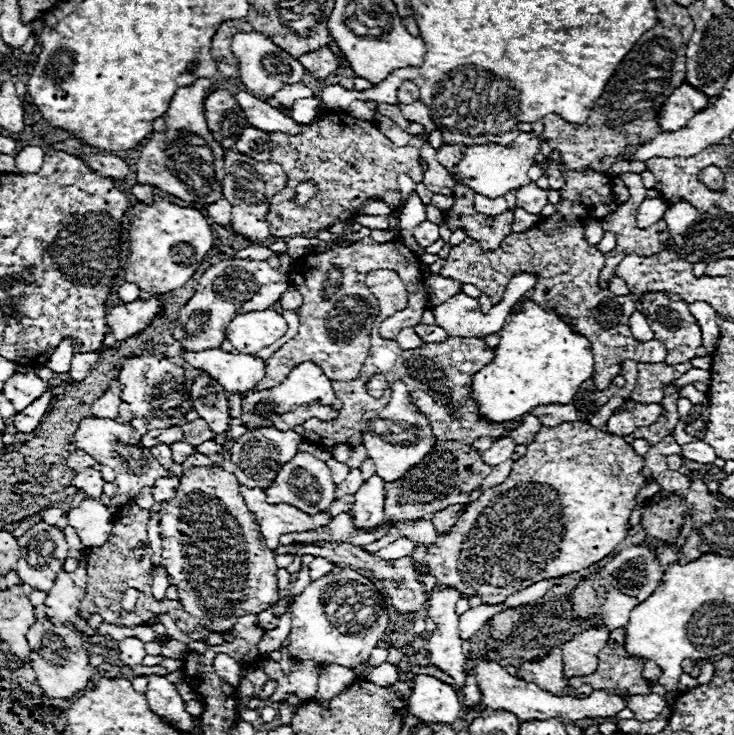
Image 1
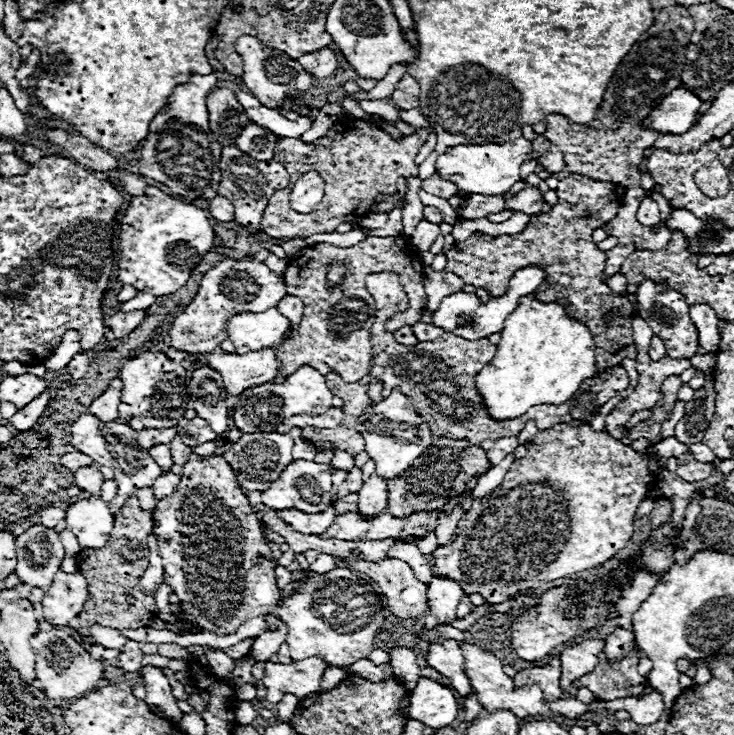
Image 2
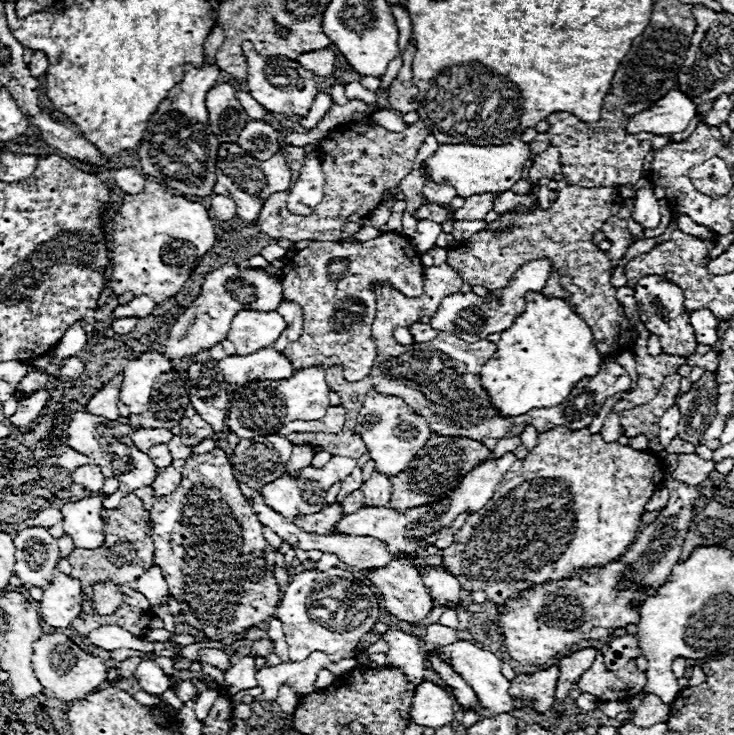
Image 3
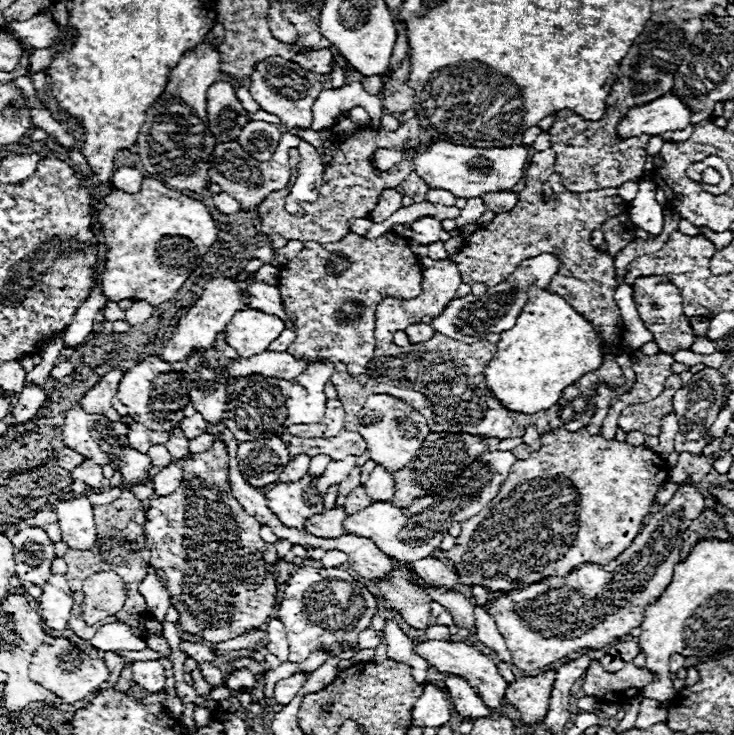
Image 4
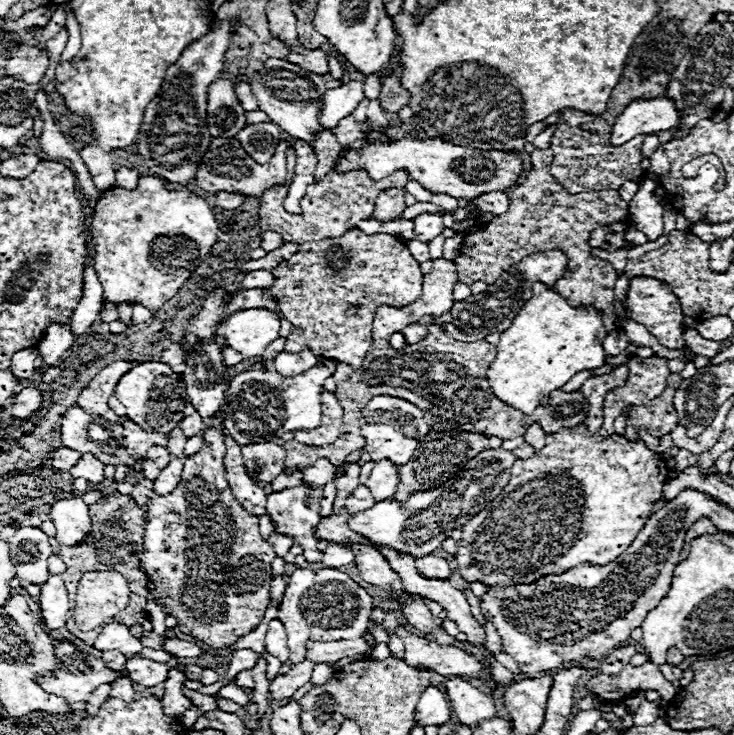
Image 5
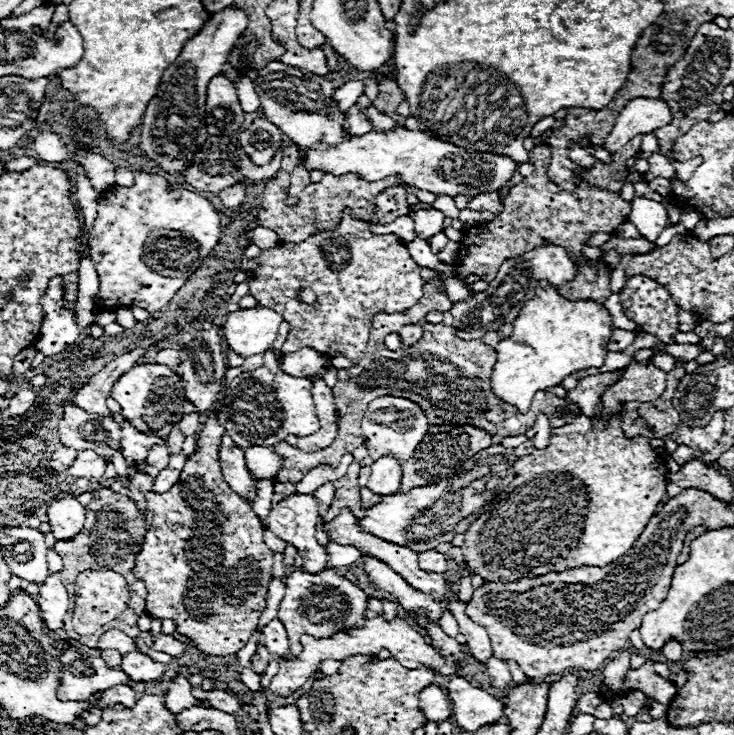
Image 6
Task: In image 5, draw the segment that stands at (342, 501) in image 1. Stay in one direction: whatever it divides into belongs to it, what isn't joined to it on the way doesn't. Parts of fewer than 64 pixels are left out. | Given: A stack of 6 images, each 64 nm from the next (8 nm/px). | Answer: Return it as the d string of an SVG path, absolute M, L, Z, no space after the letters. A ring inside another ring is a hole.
M358 486L358 490L352 494L352 498L348 498L346 502L346 508L350 514L356 514L356 512L362 512L362 510L368 510L368 506L374 506L376 504L376 498L370 494L370 490L366 486Z

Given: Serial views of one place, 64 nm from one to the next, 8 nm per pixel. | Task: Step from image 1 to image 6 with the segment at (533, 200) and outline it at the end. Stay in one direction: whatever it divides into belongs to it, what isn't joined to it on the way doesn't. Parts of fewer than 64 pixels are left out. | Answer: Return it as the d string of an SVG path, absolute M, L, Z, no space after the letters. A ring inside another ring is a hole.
M497 192L482 193L478 194L476 198L470 198L468 200L468 208L470 210L478 210L478 212L484 212L484 210L498 212L498 214L504 210Z

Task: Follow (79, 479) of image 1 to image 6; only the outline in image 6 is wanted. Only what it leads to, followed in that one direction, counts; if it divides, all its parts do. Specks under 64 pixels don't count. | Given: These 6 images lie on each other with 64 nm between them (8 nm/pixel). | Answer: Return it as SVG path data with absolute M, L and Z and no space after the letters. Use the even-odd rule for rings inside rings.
M82 450L82 452L78 452L74 464L68 468L68 474L74 478L88 478L88 480L96 482L104 476L106 464L108 462L94 450Z

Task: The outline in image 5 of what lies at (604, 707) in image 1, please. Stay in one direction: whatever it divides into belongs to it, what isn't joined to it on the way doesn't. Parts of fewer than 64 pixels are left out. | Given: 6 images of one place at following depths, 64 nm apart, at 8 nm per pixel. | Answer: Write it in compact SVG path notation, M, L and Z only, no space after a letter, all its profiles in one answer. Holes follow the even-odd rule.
M398 626L394 632L404 642L404 662L408 666L422 666L430 668L440 676L472 676L478 674L482 678L488 678L490 674L482 668L482 662L478 658L466 654L464 650L456 646L438 646L434 640L420 638L412 632L408 632L404 626Z

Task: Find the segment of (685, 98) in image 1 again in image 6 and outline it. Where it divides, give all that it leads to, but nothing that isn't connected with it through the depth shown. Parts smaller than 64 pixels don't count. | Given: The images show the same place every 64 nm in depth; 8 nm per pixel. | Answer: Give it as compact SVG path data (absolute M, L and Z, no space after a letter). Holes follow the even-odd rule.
M634 98L616 118L612 132L604 140L608 152L618 152L636 134L648 134L660 126L666 126L672 114L660 98Z

